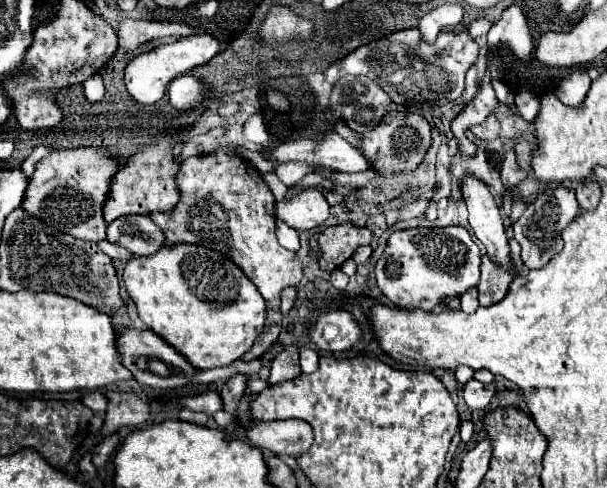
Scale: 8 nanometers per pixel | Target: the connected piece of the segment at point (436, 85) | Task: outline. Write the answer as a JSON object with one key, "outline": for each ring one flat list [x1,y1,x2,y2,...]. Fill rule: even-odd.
{"outline":[[405,29,363,45,343,59,335,61,325,71,325,79,329,83,335,83,345,73,369,75,371,79,377,79,377,83,381,83,381,89,387,91,395,105,405,109,429,109,461,97,465,89,465,73,475,63,477,53,479,47,467,31,441,31,435,43,425,43,419,29]]}

